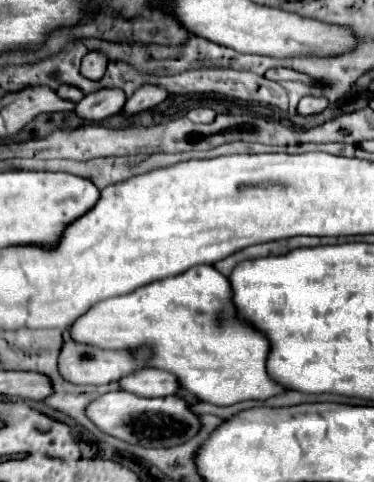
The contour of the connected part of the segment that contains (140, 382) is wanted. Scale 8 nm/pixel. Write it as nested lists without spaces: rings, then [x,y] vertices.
[[[144,368],[138,372],[132,372],[130,376],[124,376],[122,380],[118,380],[120,390],[132,392],[136,396],[144,396],[144,398],[158,398],[158,396],[170,396],[178,390],[178,382],[174,380],[174,376],[170,376],[168,372],[162,370],[154,370],[154,368]]]

